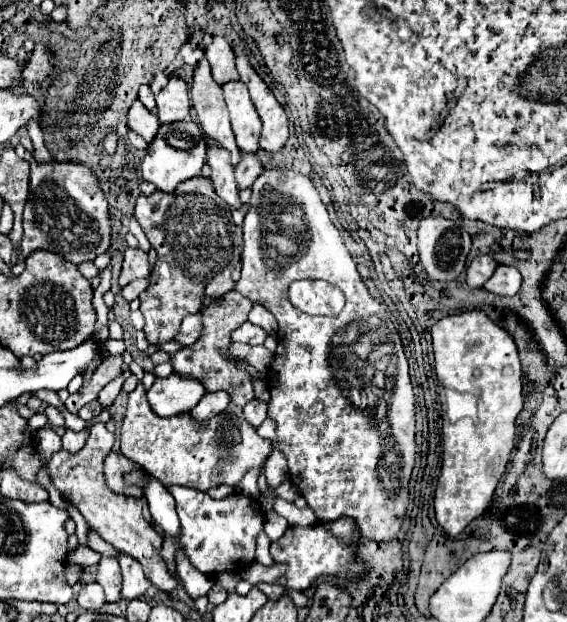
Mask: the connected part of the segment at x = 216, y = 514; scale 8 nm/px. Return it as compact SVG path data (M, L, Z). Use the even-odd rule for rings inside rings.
M171 485L169 493L177 501L177 515L181 521L181 533L177 539L173 539L173 545L185 551L195 569L205 575L213 575L223 571L235 571L241 565L253 563L255 535L263 527L263 513L261 509L255 509L255 499L233 493L217 501L203 491L181 485Z

